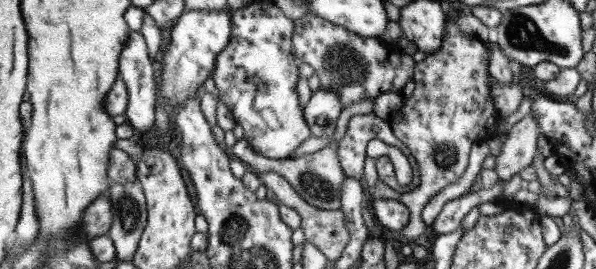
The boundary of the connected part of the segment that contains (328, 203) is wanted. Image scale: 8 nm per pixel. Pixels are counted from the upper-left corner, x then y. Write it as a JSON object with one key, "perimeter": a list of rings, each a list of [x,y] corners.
{"perimeter":[[[366,98],[362,102],[354,102],[351,106],[343,108],[341,118],[337,120],[337,128],[332,134],[329,144],[322,150],[315,151],[306,155],[295,156],[289,159],[272,159],[268,160],[262,154],[255,152],[246,139],[236,142],[232,146],[234,157],[240,159],[245,165],[253,165],[259,171],[275,171],[281,173],[297,189],[309,204],[316,205],[320,209],[339,210],[341,208],[342,190],[344,180],[347,178],[343,170],[343,163],[340,161],[336,146],[343,139],[347,130],[349,119],[353,115],[371,114],[376,107],[375,98]]]}

